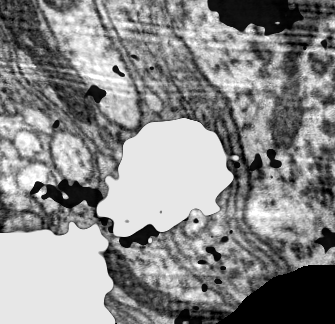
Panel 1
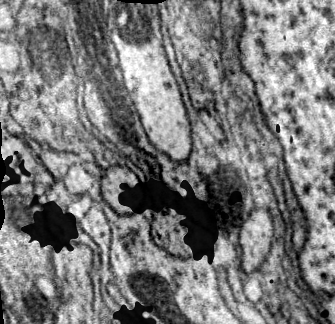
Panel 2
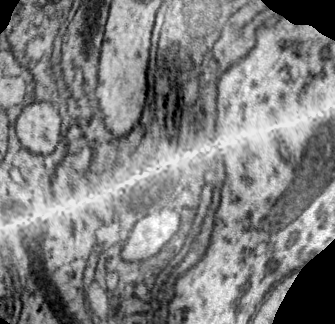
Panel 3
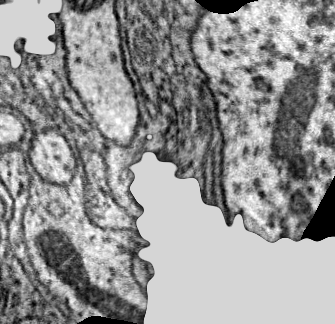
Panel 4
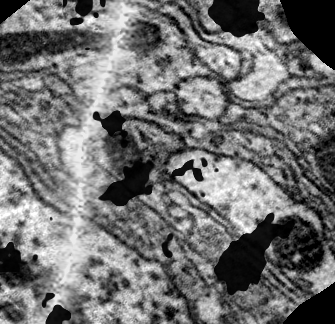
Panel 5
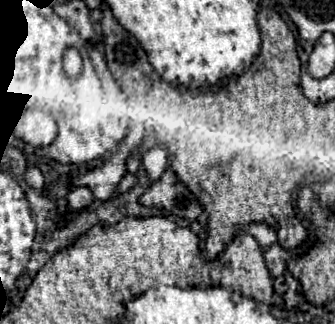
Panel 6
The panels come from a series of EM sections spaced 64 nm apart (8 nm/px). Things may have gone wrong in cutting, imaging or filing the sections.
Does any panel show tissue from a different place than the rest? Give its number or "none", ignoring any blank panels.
6

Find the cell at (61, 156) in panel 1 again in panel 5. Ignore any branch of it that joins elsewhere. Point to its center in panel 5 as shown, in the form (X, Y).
(195, 96)

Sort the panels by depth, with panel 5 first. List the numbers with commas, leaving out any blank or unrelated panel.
5, 4, 3, 2, 1

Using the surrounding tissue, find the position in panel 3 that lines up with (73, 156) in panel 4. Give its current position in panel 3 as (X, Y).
(62, 136)

